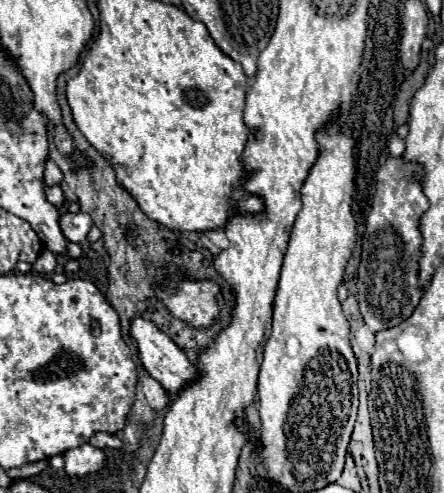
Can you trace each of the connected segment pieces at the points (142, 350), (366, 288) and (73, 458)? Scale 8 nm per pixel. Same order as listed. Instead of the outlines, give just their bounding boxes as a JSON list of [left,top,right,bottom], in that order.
[[130,315,196,393],[358,159,428,331],[64,443,106,477]]

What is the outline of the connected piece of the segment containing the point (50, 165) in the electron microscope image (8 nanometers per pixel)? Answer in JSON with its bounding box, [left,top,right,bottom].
[46,159,64,187]

